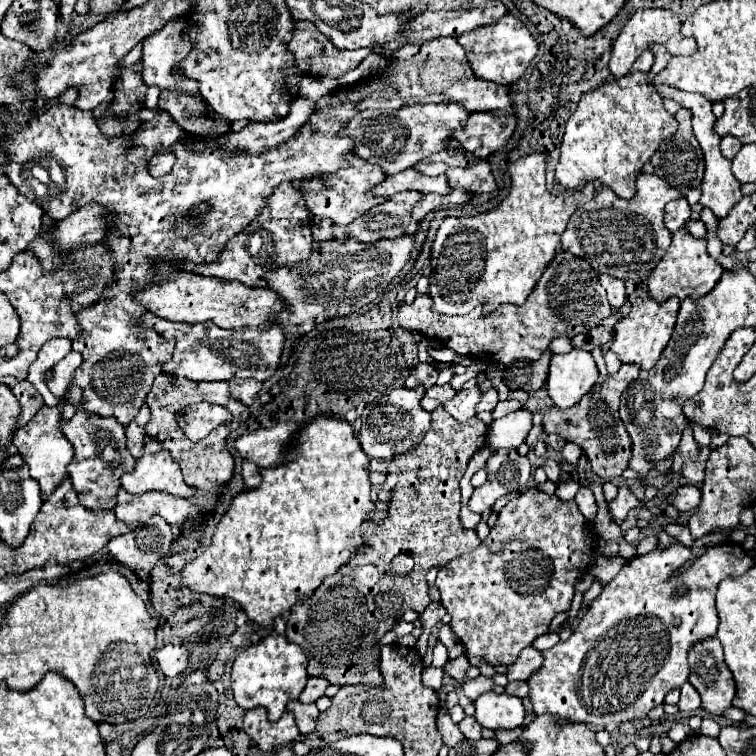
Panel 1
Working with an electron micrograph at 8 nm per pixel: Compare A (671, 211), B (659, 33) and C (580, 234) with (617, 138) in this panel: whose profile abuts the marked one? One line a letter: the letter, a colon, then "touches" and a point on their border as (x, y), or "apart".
A: apart
B: touches (619, 77)
C: touches (619, 195)

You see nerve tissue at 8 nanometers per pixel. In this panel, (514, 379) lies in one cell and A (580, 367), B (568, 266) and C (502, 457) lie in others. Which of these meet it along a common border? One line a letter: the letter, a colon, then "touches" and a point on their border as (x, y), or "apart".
A: touches (548, 369)
B: touches (525, 358)
C: apart

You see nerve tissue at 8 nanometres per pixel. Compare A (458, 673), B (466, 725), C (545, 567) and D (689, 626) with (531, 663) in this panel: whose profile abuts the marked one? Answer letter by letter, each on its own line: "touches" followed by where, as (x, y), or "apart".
A: apart
B: apart
C: touches (518, 654)
D: touches (539, 666)

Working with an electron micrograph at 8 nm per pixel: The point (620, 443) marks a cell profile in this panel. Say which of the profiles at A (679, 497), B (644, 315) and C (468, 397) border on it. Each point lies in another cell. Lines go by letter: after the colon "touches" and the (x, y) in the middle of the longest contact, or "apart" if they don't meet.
A: apart
B: touches (633, 363)
C: apart

